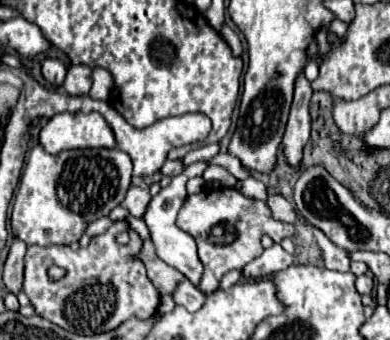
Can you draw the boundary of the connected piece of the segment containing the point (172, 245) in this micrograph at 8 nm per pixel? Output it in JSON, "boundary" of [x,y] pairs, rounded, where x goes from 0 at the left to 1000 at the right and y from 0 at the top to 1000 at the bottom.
{"boundary":[[[505,476],[505,482],[490,482],[485,494],[474,494],[459,518],[449,518],[444,535],[438,535],[428,553],[418,553],[403,576],[392,576],[392,588],[382,594],[377,624],[372,624],[372,635],[367,635],[372,659],[377,659],[382,676],[387,676],[387,706],[392,706],[397,729],[403,729],[403,753],[408,753],[418,771],[428,771],[433,782],[454,788],[454,794],[459,794],[490,835],[500,835],[500,841],[510,841],[510,829],[515,829],[521,776],[515,776],[510,747],[505,747],[500,700],[485,694],[479,682],[469,682],[464,671],[454,671],[454,665],[449,665],[449,641],[454,641],[454,624],[464,618],[464,606],[469,606],[469,594],[474,594],[474,582],[479,582],[474,535],[479,535],[485,524],[495,524],[495,518],[515,518],[521,500],[526,500],[526,488],[531,488],[531,482]]]}

